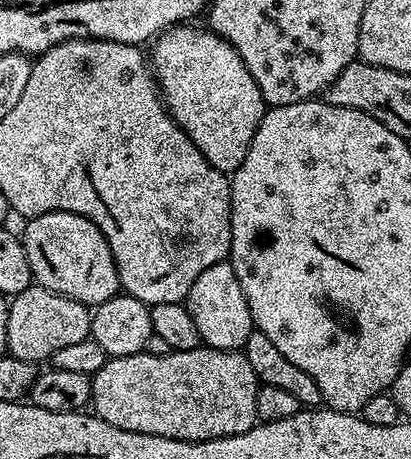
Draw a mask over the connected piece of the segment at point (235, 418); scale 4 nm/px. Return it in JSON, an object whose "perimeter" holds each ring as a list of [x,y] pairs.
{"perimeter":[[[200,345],[188,351],[170,351],[165,357],[153,357],[146,353],[130,355],[129,357],[108,358],[105,365],[96,375],[91,376],[91,401],[90,406],[94,414],[99,418],[109,421],[117,429],[125,429],[129,433],[149,433],[153,437],[169,437],[177,441],[189,441],[190,443],[204,443],[206,439],[217,437],[233,437],[245,433],[254,427],[257,422],[257,393],[261,384],[258,377],[253,373],[249,361],[243,356],[242,351],[222,351],[206,345]]]}

